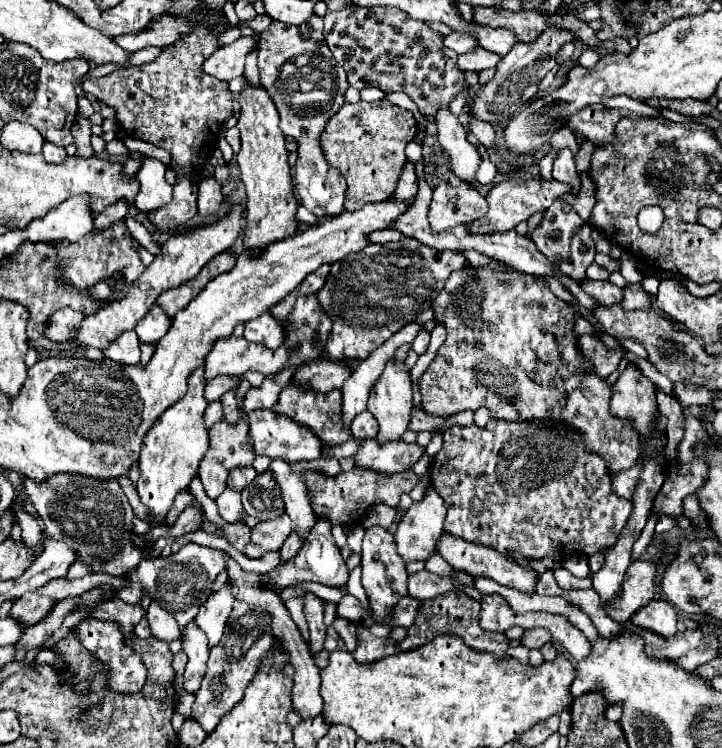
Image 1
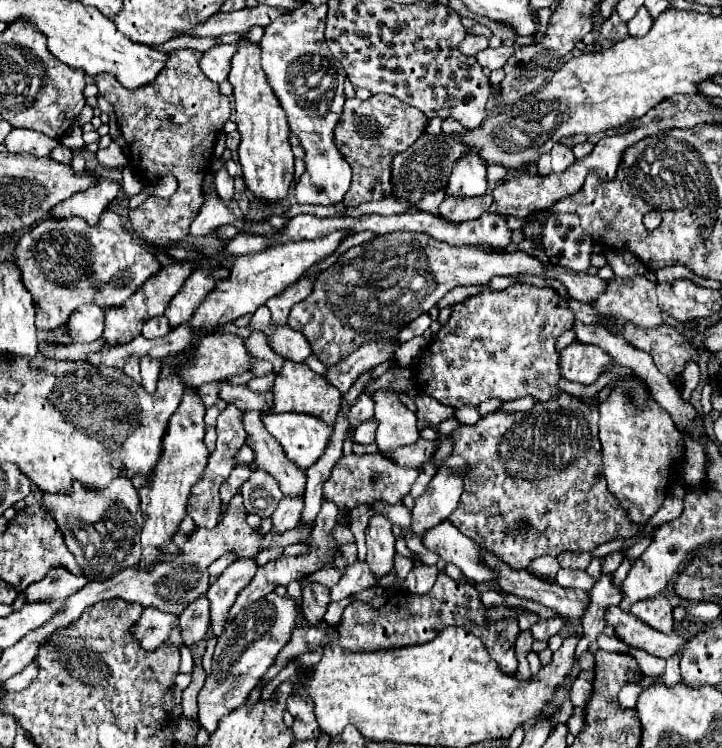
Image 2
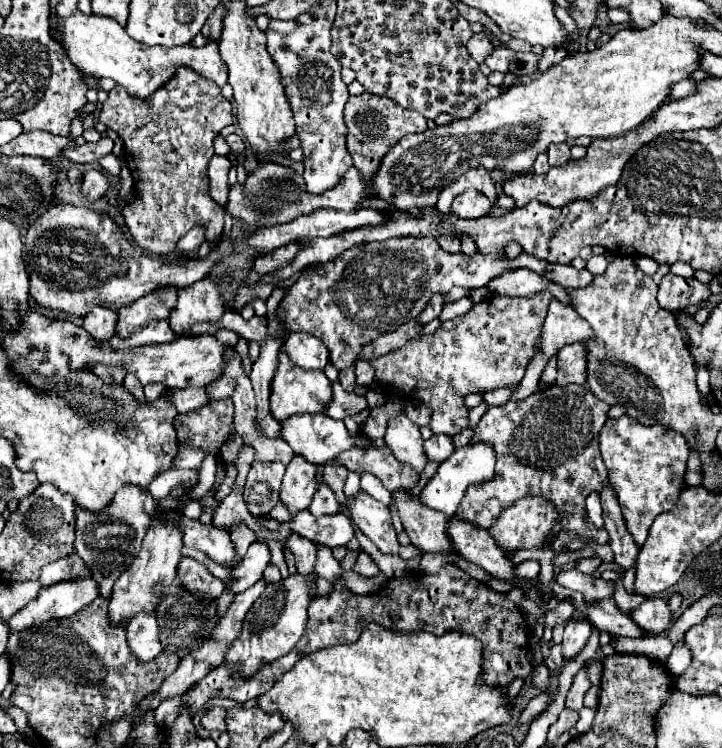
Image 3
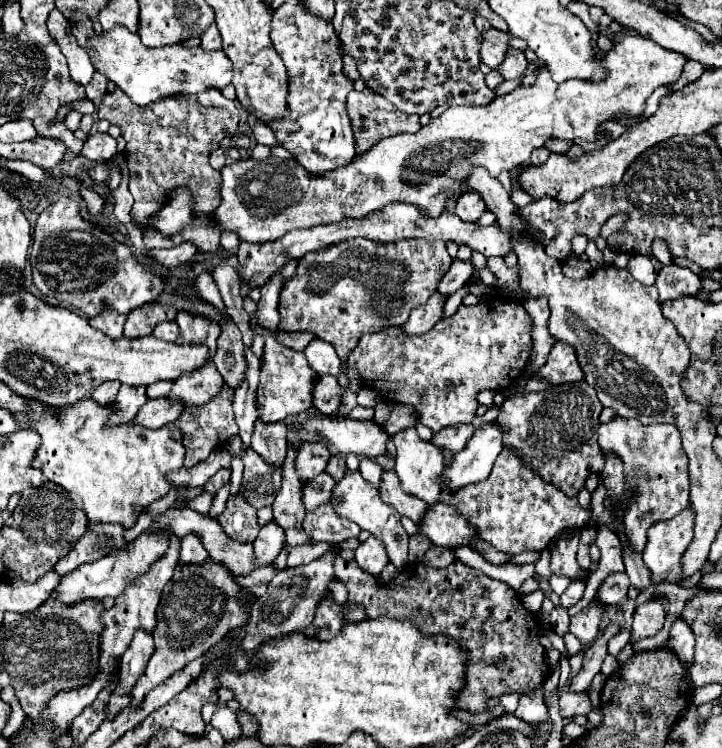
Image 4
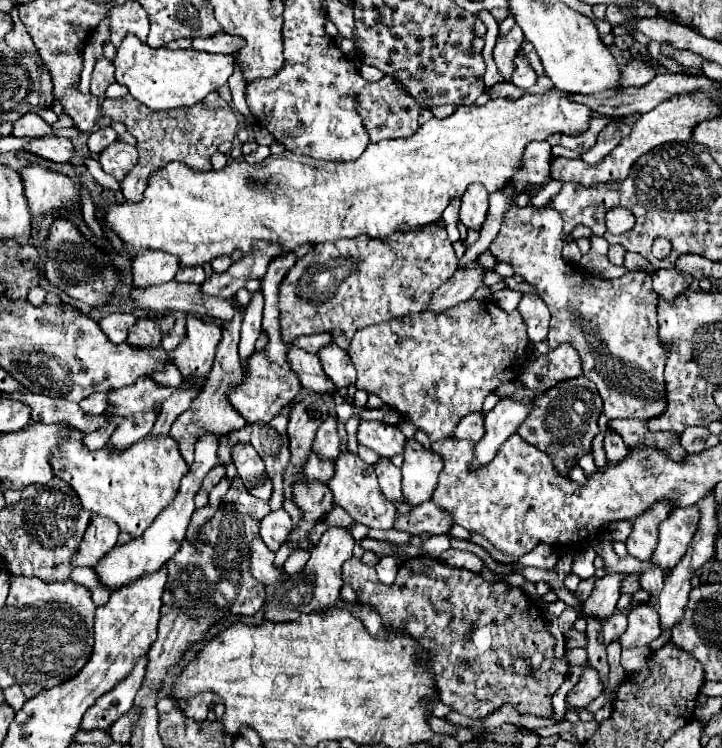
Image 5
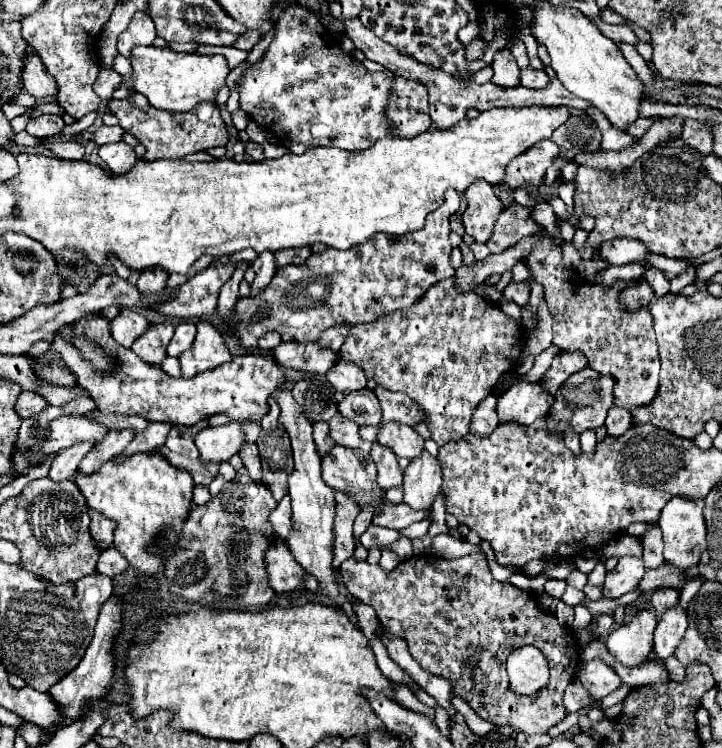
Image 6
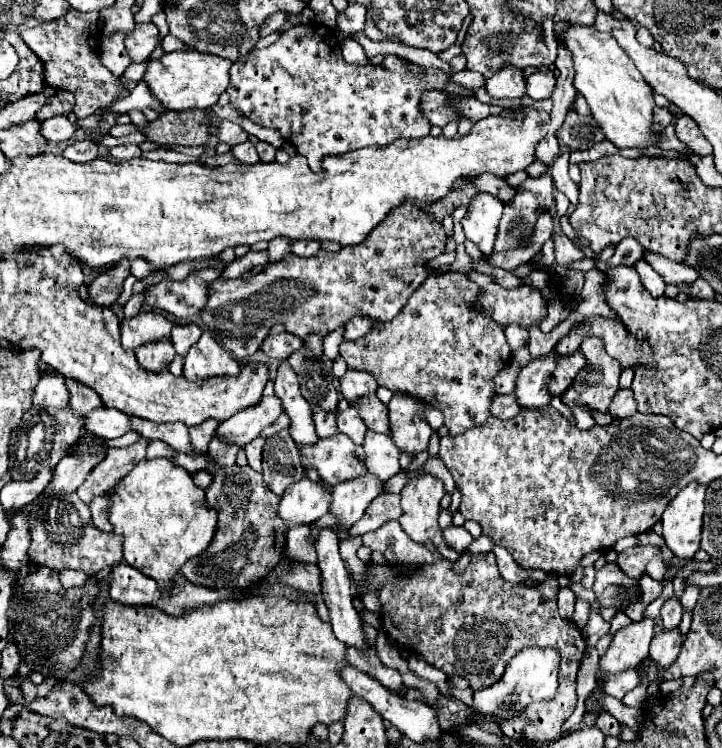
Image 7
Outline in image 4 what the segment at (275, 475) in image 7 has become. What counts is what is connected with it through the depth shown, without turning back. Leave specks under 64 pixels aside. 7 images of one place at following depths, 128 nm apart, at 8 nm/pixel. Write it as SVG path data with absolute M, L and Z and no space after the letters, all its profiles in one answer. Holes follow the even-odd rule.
M256 420L252 448L268 464L282 464L286 458L286 424L284 422L264 424L262 420Z

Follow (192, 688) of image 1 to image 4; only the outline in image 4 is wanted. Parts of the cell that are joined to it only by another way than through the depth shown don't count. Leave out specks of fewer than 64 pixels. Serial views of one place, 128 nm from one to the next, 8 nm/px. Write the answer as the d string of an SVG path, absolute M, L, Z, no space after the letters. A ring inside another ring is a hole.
M186 536L182 538L182 552L180 552L180 562L182 564L204 564L208 560L208 552L200 544L198 536Z

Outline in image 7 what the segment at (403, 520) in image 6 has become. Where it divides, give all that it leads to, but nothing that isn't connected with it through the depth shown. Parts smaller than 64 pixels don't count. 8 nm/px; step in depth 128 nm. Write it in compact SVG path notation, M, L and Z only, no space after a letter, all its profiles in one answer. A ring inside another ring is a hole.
M382 492L372 500L372 504L366 508L366 514L352 526L350 536L362 536L364 532L376 530L388 520L398 520L402 516L402 506L400 506L400 494L388 494Z

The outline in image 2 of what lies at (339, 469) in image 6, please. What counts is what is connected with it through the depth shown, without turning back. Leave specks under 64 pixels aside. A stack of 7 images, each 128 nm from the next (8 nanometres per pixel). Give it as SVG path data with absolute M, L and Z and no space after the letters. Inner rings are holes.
M372 516L368 528L366 528L366 546L368 556L366 562L370 566L370 572L380 580L388 576L394 570L394 534L392 534L392 522L384 516Z

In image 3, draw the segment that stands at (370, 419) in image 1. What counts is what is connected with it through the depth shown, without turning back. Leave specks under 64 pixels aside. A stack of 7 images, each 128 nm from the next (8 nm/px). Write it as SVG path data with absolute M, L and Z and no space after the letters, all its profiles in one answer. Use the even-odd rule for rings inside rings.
M334 382L332 388L334 388L334 400L330 402L330 406L326 410L326 414L330 418L344 420L350 414L358 414L362 410L368 410L368 402L364 396L358 396L356 392L344 392L338 382Z

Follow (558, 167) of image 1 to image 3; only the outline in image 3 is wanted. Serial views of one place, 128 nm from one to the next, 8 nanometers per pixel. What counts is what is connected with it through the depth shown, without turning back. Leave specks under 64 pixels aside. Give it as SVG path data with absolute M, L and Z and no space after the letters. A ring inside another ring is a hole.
M552 144L548 148L548 156L550 156L550 164L562 164L570 160L570 146L568 144Z

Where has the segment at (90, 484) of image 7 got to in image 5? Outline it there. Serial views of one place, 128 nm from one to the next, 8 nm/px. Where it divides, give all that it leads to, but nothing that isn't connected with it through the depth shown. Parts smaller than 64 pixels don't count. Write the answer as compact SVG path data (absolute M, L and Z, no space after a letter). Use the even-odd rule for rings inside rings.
M174 392L168 400L164 400L164 404L160 406L160 414L158 420L152 428L152 436L168 436L172 422L190 408L190 402L200 396L200 392Z

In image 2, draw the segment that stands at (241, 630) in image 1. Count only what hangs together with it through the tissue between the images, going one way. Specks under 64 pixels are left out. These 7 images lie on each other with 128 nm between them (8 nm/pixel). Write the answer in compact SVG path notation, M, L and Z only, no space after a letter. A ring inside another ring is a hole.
M274 592L236 614L226 632L218 638L212 658L212 672L206 676L206 682L198 694L198 720L202 728L214 732L222 716L230 714L234 708L246 702L260 678L274 664L278 652L290 640L296 614L296 602L290 596L280 598Z

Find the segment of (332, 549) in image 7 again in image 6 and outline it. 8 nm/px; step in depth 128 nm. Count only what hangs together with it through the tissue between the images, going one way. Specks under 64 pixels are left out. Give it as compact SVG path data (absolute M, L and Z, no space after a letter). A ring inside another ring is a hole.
M290 392L278 394L278 406L282 410L280 422L284 424L290 440L292 440L292 452L294 452L294 472L288 476L288 488L292 498L292 532L286 538L288 550L292 552L294 560L306 568L310 574L316 576L322 590L338 598L338 582L336 572L332 568L332 540L334 540L334 490L324 484L322 470L320 470L320 458L316 454L316 446L312 440L312 424L304 416L302 408L296 404Z

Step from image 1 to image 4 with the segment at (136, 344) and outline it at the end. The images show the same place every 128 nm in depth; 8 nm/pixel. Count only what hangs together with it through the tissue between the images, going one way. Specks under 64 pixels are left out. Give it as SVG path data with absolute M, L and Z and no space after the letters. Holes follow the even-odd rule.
M120 386L120 392L116 396L118 402L118 412L110 414L108 424L120 424L120 422L130 422L136 412L140 410L140 406L144 404L144 400L148 400L146 396L146 388L128 388L128 386Z

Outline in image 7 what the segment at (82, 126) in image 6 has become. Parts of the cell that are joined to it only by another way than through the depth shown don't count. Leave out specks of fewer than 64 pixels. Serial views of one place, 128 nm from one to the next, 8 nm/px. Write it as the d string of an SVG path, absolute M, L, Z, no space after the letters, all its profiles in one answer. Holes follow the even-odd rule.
M144 80L138 82L138 86L124 98L116 100L116 104L108 106L105 109L99 109L95 113L104 113L104 111L112 110L112 112L118 112L118 114L124 114L128 110L144 110L144 108L154 108L158 114L164 112L164 106L150 94L148 86Z

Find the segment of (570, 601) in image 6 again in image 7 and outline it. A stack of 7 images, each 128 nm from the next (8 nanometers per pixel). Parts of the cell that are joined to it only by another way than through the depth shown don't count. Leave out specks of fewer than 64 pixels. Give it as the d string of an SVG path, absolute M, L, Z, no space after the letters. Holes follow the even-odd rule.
M598 600L590 604L588 624L582 630L588 647L595 647L597 642L609 633L610 623L606 622L599 614L601 605Z

